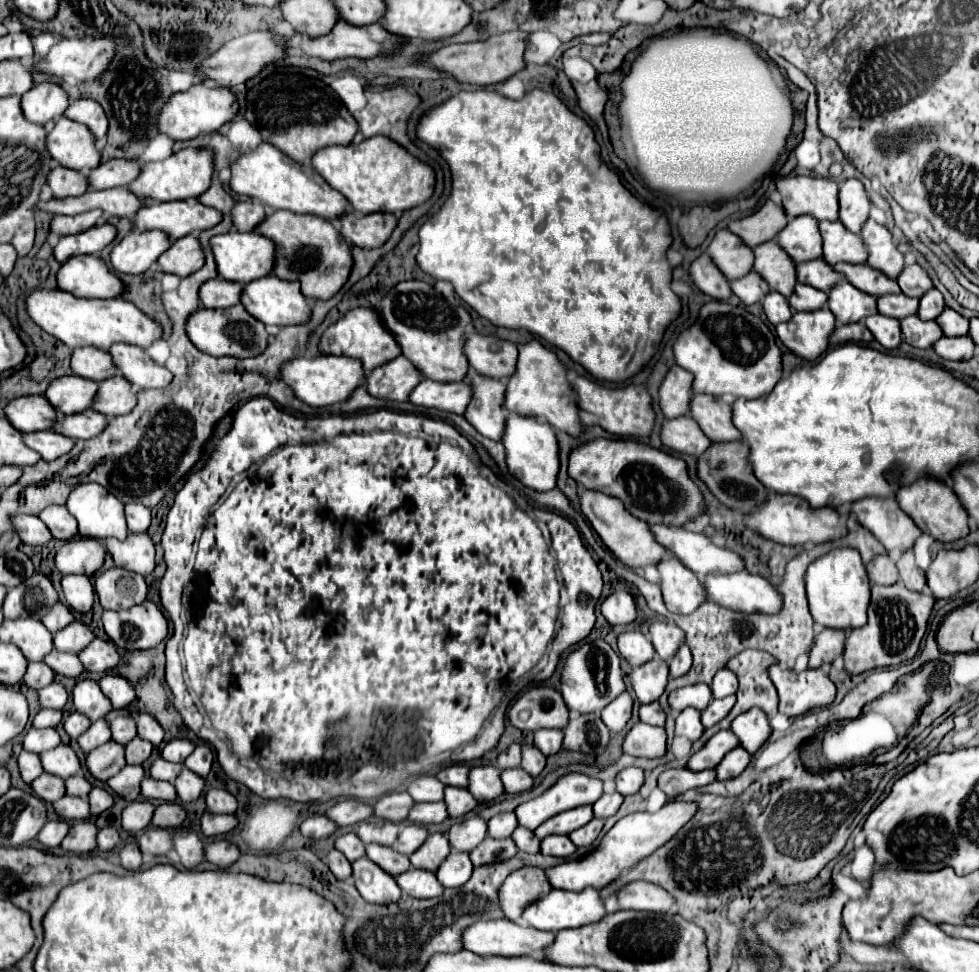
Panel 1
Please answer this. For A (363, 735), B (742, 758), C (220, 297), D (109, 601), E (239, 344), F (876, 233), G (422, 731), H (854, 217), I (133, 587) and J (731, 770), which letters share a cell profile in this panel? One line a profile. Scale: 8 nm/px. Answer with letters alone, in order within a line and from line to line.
A G
B J
C
D I
E
F
H

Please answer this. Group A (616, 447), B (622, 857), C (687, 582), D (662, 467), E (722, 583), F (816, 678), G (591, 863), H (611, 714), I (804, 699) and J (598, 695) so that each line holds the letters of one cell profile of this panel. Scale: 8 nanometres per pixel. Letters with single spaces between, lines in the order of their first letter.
A D
B G
C
E
F I
H
J

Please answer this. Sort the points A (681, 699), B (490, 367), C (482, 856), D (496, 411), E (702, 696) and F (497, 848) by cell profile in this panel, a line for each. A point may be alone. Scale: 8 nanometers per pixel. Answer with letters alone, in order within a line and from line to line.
A E
B
C F
D

